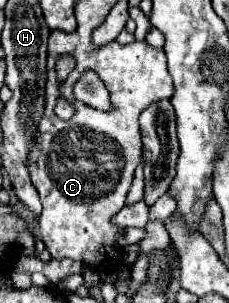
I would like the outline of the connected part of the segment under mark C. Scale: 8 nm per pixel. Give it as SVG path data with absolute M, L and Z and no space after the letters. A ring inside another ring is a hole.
M52 30L48 40L46 104L36 138L40 156L36 162L36 172L32 172L32 184L44 206L40 214L40 236L52 258L70 258L84 262L90 268L108 268L122 258L122 250L116 248L120 230L112 226L110 218L124 208L134 170L142 160L138 116L154 100L170 96L172 78L166 68L164 50L152 48L146 40L94 46L90 32L76 30L68 34L62 30ZM62 54L76 58L76 70L64 82L64 98L76 106L72 120L60 120L54 114L56 98L60 94L54 66ZM88 70L94 70L110 91L110 112L98 112L74 98L72 86L80 74L86 74ZM88 252L94 252L96 260L88 260Z

